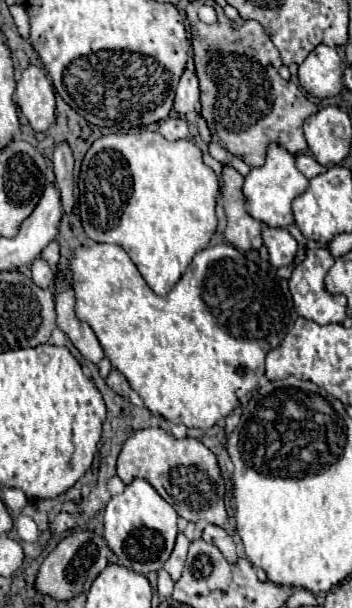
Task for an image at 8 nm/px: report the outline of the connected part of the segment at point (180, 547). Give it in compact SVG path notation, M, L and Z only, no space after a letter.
M180 532L178 534L178 538L176 538L176 546L174 546L174 552L170 554L170 558L168 558L168 562L164 564L164 570L170 574L170 578L174 580L174 582L178 582L180 580L180 576L182 576L182 570L184 570L184 562L186 562L186 554L188 554L188 540L186 540L186 536Z

